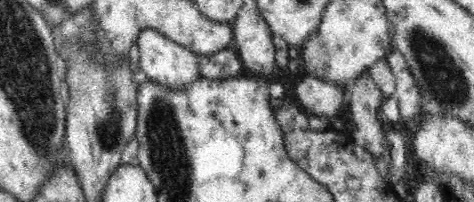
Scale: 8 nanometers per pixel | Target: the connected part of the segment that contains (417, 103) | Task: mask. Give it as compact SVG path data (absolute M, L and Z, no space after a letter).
M390 50L385 56L395 77L395 90L400 117L403 119L418 119L421 114L421 93L409 70L406 58L397 50Z

